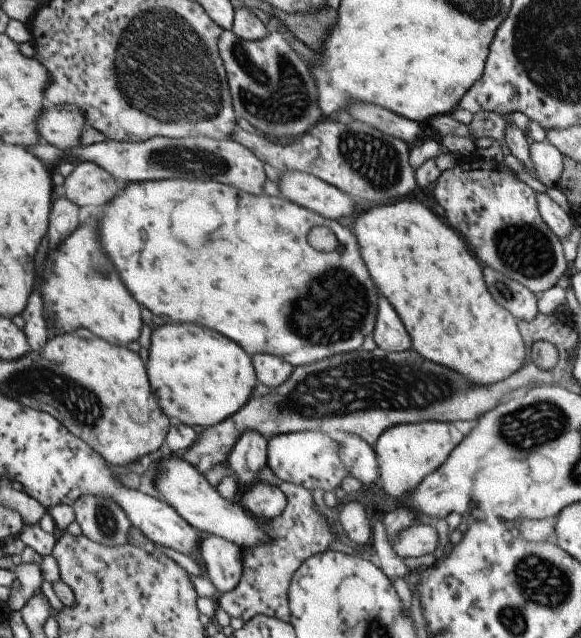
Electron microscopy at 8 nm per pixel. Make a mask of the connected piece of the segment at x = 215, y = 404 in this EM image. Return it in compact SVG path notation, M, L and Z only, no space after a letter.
M166 323L150 332L146 377L159 408L180 424L207 428L232 415L257 383L250 357L230 339L198 325Z

